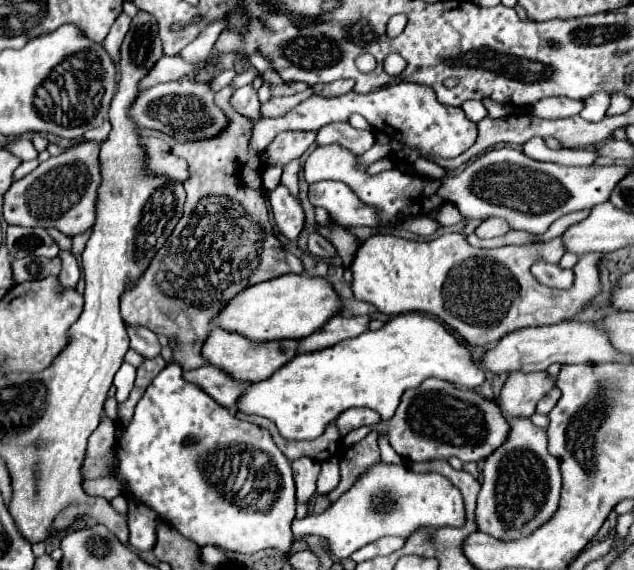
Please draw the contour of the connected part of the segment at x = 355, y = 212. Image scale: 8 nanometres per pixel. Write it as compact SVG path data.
M324 180L310 184L308 200L312 206L322 206L328 210L328 214L346 226L380 226L378 212L358 200L358 196L338 180Z

